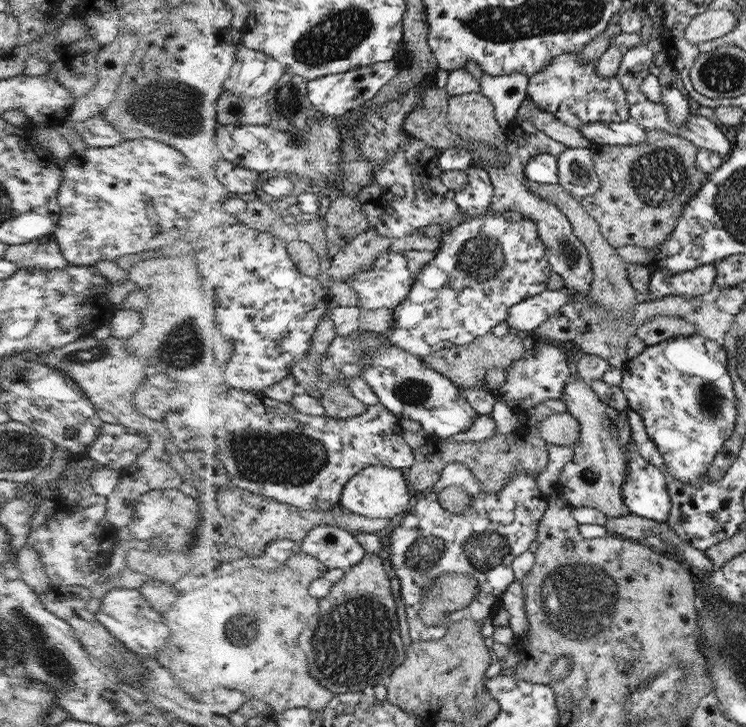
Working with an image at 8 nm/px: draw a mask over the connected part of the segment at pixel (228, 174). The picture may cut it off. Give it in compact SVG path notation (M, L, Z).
M225 159L218 162L217 173L220 181L235 195L258 192L261 186L260 173Z

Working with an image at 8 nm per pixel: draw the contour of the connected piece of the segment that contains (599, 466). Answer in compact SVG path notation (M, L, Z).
M574 371L566 382L566 391L561 401L566 404L567 411L581 424L579 442L572 444L575 456L560 471L557 488L563 492L564 498L571 508L584 506L603 512L607 517L618 518L628 516L623 501L623 482L627 477L627 448L633 444L631 425L627 421L626 412L616 411L600 401L593 386L574 376Z

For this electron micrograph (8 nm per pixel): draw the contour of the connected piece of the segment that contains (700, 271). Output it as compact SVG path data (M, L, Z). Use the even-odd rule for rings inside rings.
M713 264L698 266L694 270L686 270L680 274L670 274L664 270L651 272L648 284L649 298L686 295L689 297L702 297L715 282L718 272Z

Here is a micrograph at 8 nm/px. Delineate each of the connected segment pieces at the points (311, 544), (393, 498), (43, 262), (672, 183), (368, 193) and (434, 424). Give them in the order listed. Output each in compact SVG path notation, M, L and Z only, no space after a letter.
M321 524L303 540L302 552L319 558L331 569L346 569L361 564L369 553L352 531Z
M382 465L369 466L347 484L341 504L368 518L392 518L396 514L407 512L412 506L412 492L408 483L409 479L404 476L402 469Z
M53 234L26 244L10 244L2 259L12 262L17 269L66 270L70 266Z
M644 129L644 132L646 141L642 145L595 145L590 151L594 170L599 176L600 190L589 198L584 197L580 205L599 224L602 236L615 249L622 246L654 249L663 244L675 230L688 202L707 182L707 174L696 163L699 148L693 142L677 135L668 135L666 131L658 129Z
M410 125L406 130L410 137L408 144L382 170L375 171L373 184L355 197L362 203L371 228L386 238L406 238L424 232L432 224L448 224L461 212L455 203L455 192L442 182L445 171L440 166L441 151L412 135Z
M386 342L386 348L378 350L375 356L365 356L364 377L378 393L381 403L400 417L420 422L423 428L436 439L451 436L471 428L480 416L468 405L468 400L459 393L451 378L427 366L424 356L414 356L411 352Z

